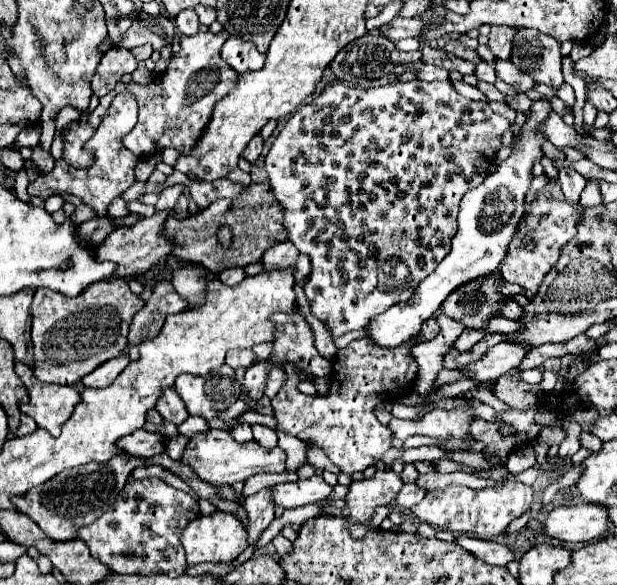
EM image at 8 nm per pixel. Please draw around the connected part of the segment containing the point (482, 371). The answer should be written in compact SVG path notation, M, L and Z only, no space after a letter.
M497 344L489 348L481 360L461 366L459 370L469 372L471 380L475 382L497 380L501 374L515 368L525 358L525 354L527 352L523 352L523 348L515 348L515 344Z

